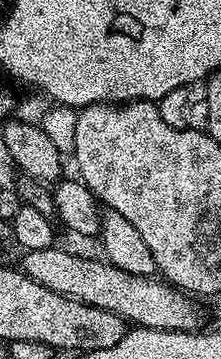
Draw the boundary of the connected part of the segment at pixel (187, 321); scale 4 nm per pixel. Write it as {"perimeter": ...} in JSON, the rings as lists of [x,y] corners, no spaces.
{"perimeter":[[[59,247],[23,252],[22,272],[33,278],[33,282],[57,294],[92,304],[101,310],[109,310],[109,314],[122,316],[131,326],[170,332],[194,332],[200,327],[199,312],[194,304],[196,301],[182,288],[176,288],[155,276],[138,276],[129,274],[129,270],[117,270],[117,266],[108,264],[103,258],[90,260],[87,256],[74,256]]]}

